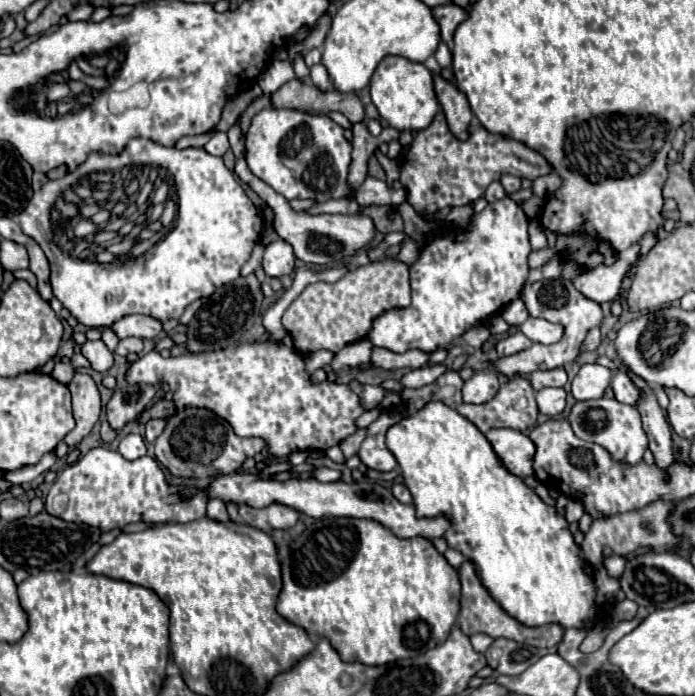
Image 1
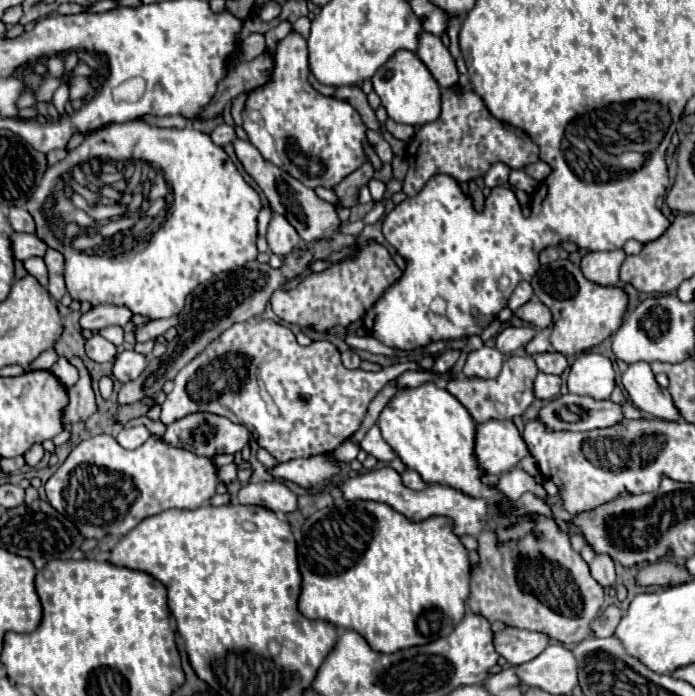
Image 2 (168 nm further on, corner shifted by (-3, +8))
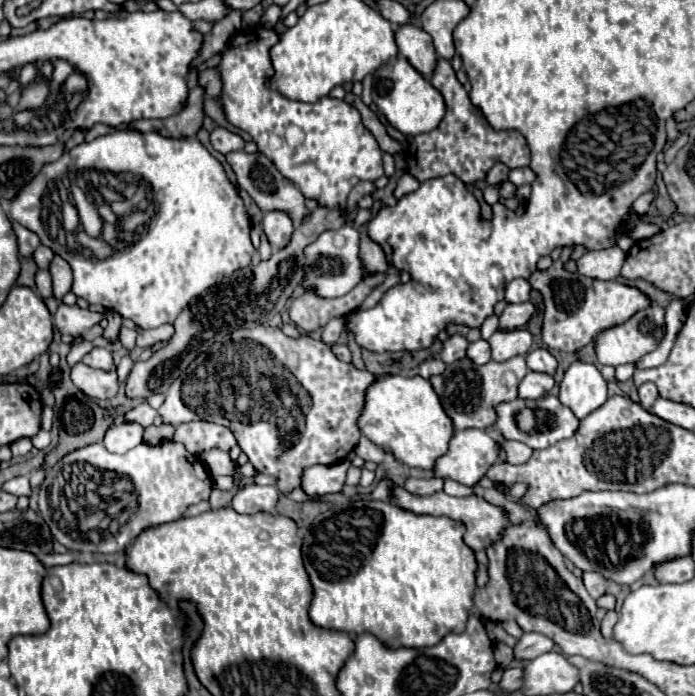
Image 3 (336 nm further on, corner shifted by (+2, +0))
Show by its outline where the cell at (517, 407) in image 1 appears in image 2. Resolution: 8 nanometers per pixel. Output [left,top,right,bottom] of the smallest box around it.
[446,355,538,423]

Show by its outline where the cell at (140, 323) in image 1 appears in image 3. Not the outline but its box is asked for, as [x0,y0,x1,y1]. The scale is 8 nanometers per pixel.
[53,305,107,335]

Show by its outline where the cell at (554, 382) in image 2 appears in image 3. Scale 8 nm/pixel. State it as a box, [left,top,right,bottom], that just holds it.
[519,371,553,399]

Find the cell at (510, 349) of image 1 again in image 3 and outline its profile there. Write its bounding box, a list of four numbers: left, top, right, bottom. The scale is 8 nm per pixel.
[489,329,533,363]

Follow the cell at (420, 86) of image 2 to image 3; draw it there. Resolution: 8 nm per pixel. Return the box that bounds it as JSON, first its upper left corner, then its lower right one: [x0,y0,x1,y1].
[373,57,445,137]

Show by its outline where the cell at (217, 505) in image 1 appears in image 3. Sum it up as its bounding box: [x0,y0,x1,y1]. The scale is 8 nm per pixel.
[209,489,233,509]

